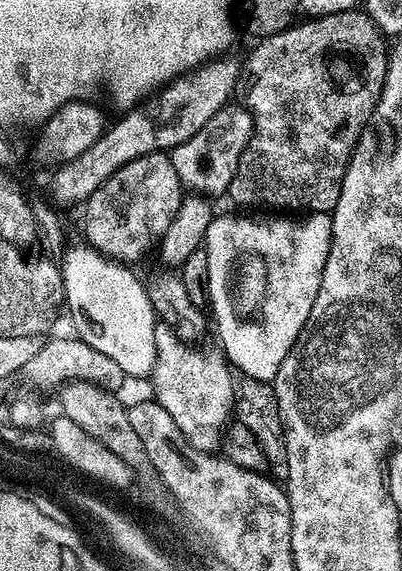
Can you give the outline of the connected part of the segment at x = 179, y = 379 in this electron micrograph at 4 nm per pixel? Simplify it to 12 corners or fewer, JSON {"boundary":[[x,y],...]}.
{"boundary":[[156,326],[155,402],[214,452],[236,380],[218,350]]}

